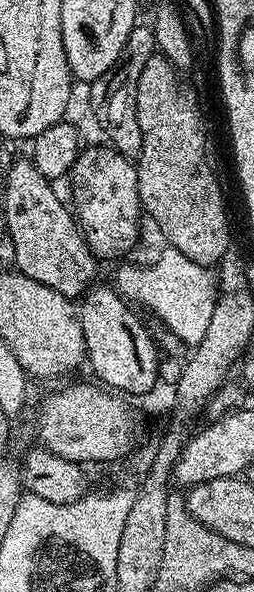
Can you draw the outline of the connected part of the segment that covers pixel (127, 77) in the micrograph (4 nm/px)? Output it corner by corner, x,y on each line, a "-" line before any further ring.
138,23
130,31
126,43
122,47
122,55
97,81
91,82
88,97
92,100
92,109
109,137
111,148
117,149
123,157
139,158
142,151
142,127
138,127
138,107
136,106
136,92
138,91
138,75
142,75
142,67
146,59
150,59
157,52
156,40
151,28
147,24

